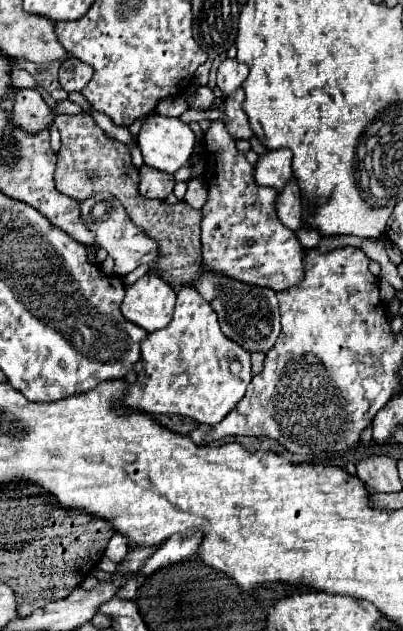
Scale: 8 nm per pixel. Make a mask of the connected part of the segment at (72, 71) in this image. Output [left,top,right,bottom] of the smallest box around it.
[59,57,93,93]

